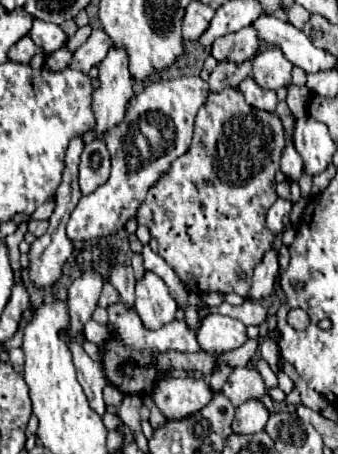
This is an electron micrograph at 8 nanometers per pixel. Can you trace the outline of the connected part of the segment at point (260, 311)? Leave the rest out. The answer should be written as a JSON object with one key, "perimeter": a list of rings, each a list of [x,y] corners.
{"perimeter":[[[245,300],[241,306],[231,306],[223,302],[215,308],[219,314],[229,314],[233,318],[239,318],[245,326],[261,326],[267,318],[267,310],[257,300]]]}

